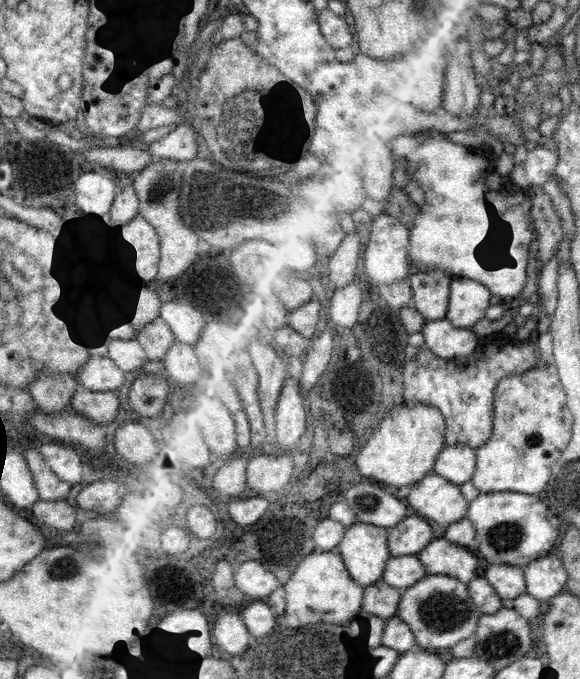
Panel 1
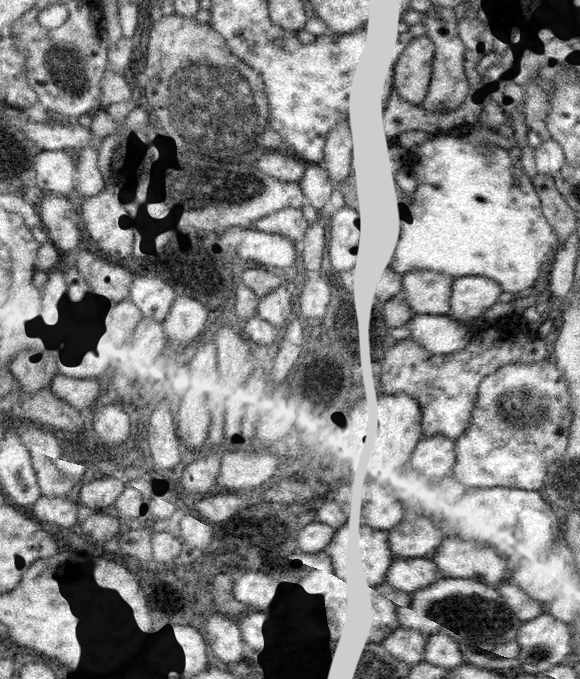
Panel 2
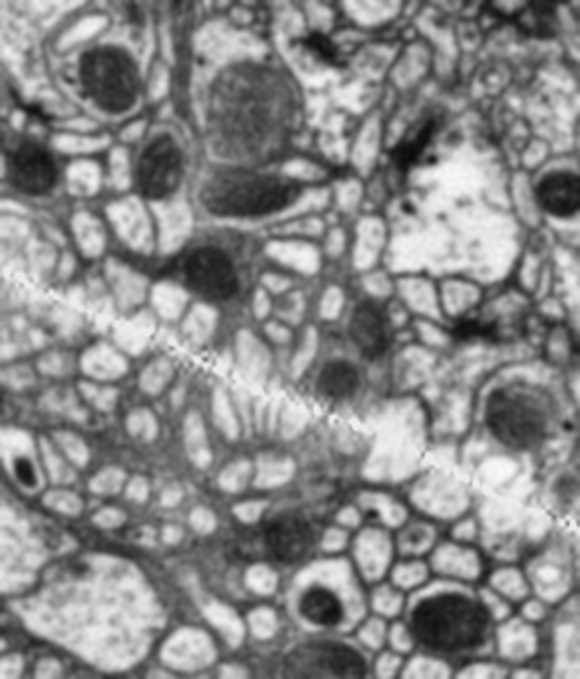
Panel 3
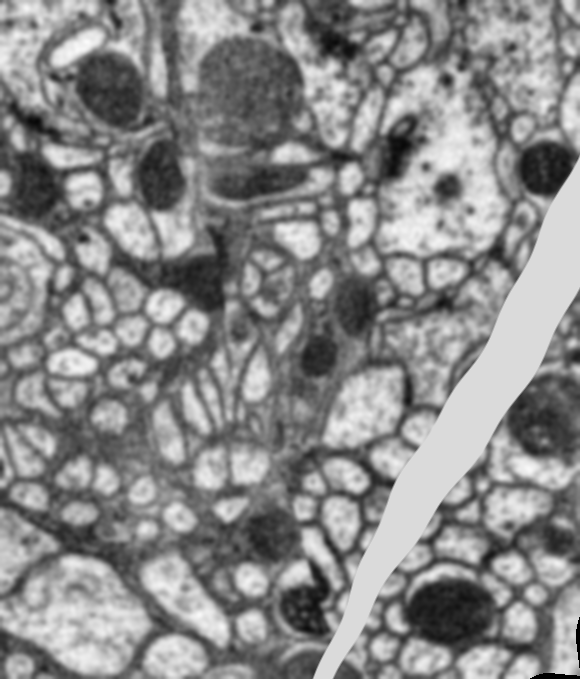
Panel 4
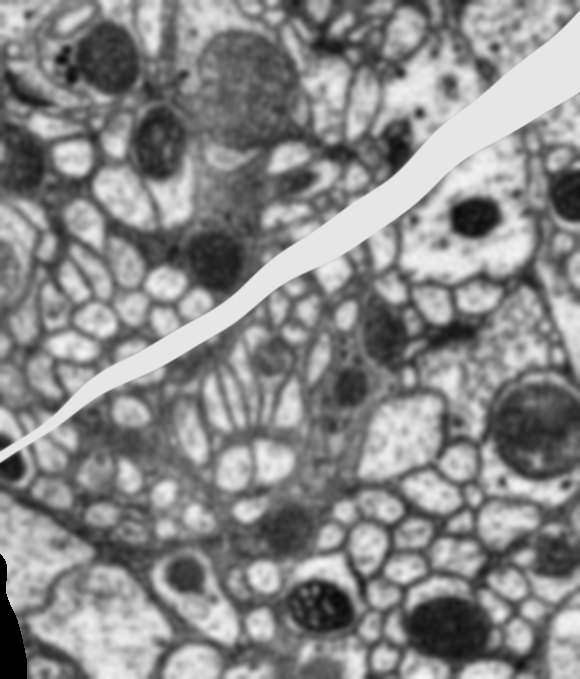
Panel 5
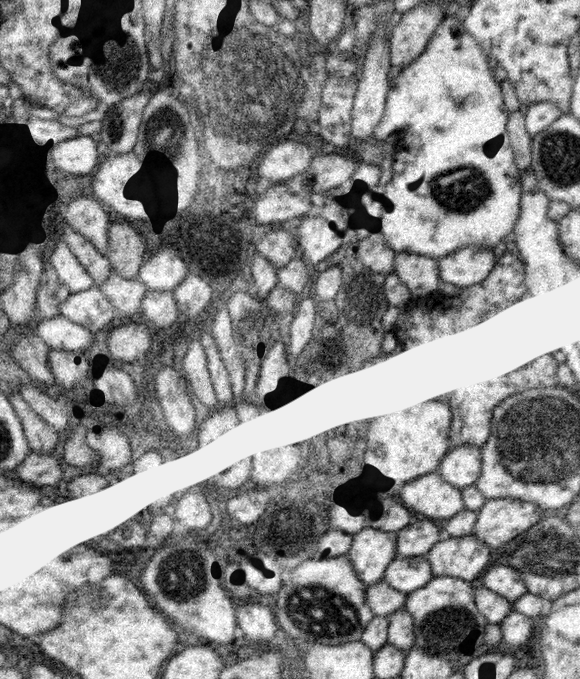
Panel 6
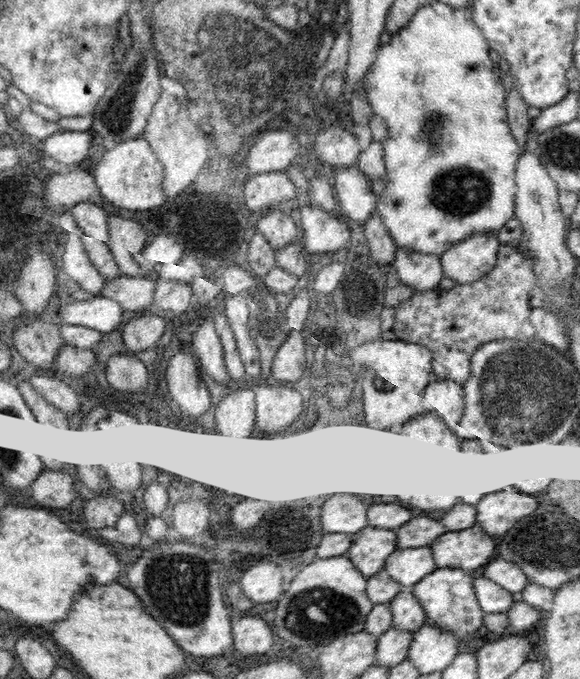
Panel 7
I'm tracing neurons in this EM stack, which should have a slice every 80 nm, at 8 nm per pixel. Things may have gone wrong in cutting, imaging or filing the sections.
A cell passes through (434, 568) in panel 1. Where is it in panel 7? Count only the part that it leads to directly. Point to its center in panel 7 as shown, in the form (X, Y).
(469, 549)

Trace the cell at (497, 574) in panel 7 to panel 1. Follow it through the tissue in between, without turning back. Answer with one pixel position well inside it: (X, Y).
(508, 581)

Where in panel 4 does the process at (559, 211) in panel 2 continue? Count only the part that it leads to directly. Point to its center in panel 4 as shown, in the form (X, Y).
(505, 161)

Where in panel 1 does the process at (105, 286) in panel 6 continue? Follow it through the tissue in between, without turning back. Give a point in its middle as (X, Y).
(155, 338)

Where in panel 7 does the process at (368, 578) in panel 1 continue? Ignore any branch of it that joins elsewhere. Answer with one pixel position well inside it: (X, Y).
(372, 546)

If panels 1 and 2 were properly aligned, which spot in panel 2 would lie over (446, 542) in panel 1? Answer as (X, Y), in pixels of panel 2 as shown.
(462, 548)

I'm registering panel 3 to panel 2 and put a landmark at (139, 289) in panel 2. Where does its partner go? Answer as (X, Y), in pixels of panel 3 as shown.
(158, 298)

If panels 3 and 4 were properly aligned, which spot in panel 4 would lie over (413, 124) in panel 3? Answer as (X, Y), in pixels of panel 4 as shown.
(410, 111)

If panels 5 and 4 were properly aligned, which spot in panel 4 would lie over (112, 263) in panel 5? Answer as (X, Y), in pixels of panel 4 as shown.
(114, 288)

